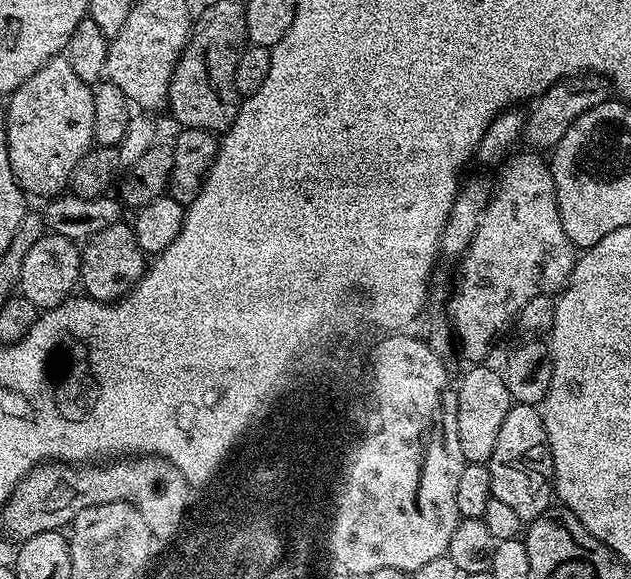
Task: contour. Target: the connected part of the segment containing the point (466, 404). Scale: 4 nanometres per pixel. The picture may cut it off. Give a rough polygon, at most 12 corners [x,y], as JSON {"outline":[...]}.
{"outline":[[471,365],[458,380],[457,441],[486,464],[513,405],[502,374]]}

